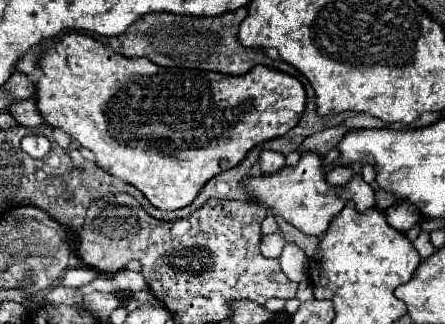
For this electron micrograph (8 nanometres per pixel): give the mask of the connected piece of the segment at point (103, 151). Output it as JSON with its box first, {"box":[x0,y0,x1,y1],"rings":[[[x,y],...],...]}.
{"box":[36,33,306,211],"rings":[[[68,33],[68,35],[64,35],[62,41],[58,41],[48,53],[44,53],[44,57],[40,59],[40,67],[44,71],[44,77],[36,85],[36,107],[42,113],[42,117],[46,119],[46,123],[50,127],[58,127],[64,133],[68,133],[70,137],[78,139],[82,143],[82,147],[90,149],[96,155],[98,167],[106,169],[114,177],[120,177],[120,179],[132,183],[136,189],[140,189],[144,193],[144,197],[154,207],[164,209],[164,211],[174,211],[174,209],[190,205],[208,179],[212,179],[214,175],[238,165],[254,145],[258,145],[262,141],[268,141],[268,139],[274,139],[274,137],[280,137],[286,131],[290,131],[300,121],[300,115],[306,109],[306,91],[304,91],[302,83],[296,77],[292,77],[288,73],[282,73],[278,69],[272,69],[272,67],[266,67],[266,65],[258,65],[258,67],[252,67],[246,75],[232,77],[232,75],[210,73],[210,71],[158,67],[156,63],[150,63],[146,57],[128,59],[124,55],[118,55],[110,47],[102,45],[100,41],[96,41],[94,37],[84,35],[84,33]]]}

